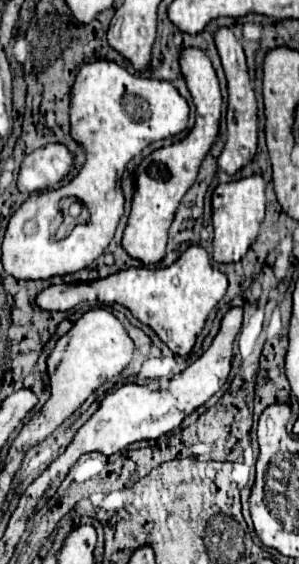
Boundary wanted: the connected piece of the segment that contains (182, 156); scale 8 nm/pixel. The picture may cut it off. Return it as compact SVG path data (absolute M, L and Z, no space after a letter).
M185 49L181 53L181 73L187 81L187 87L193 95L195 107L197 107L197 121L193 131L179 143L161 147L153 151L149 157L145 157L137 169L137 183L135 183L135 197L131 205L129 223L123 233L123 247L125 251L145 263L145 265L157 265L165 257L167 249L167 231L175 219L179 201L189 191L189 187L195 183L201 161L211 151L215 137L219 133L221 123L221 89L219 79L215 75L215 69L209 61L209 57L201 49Z

